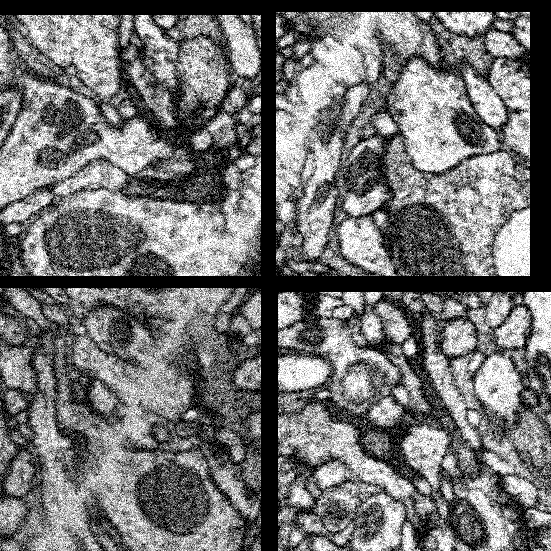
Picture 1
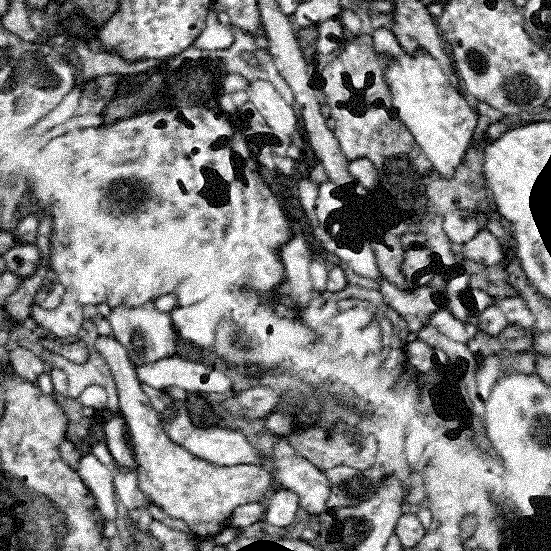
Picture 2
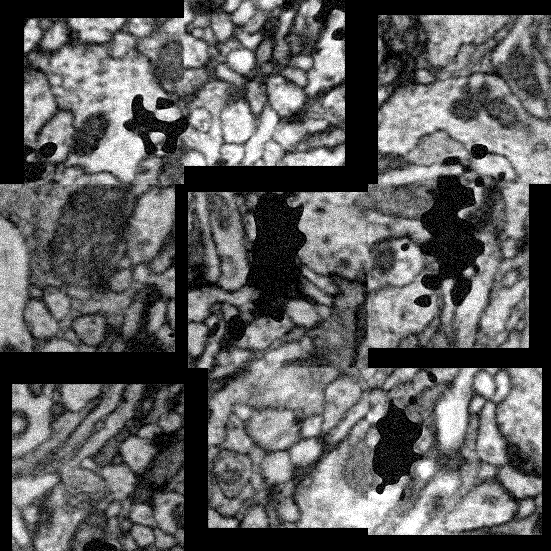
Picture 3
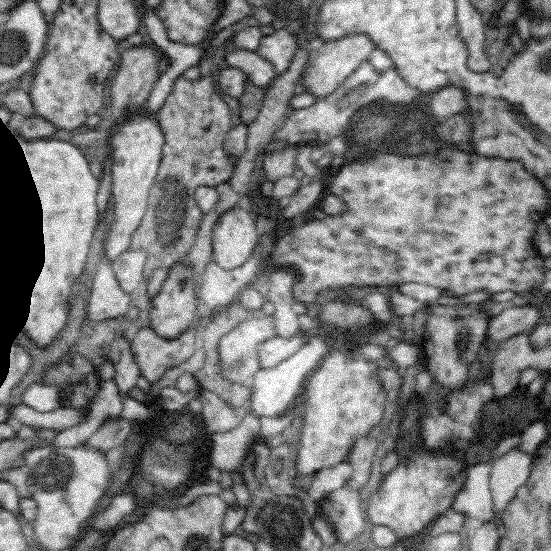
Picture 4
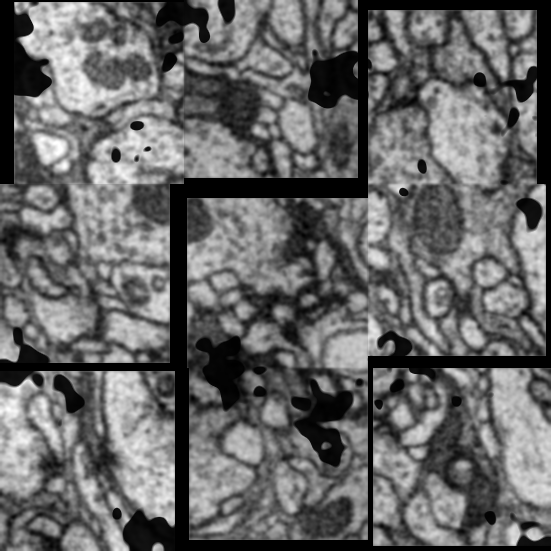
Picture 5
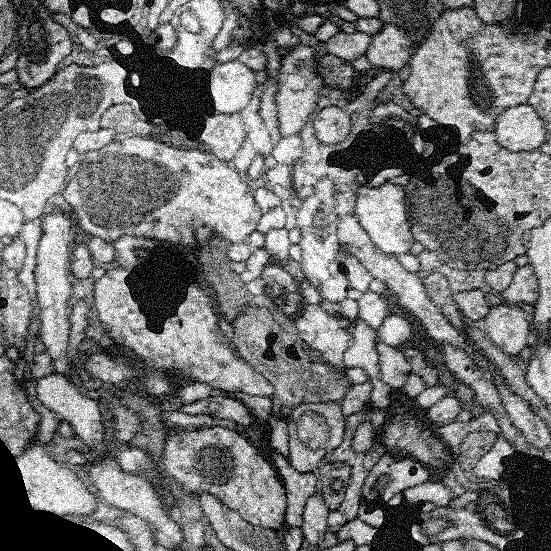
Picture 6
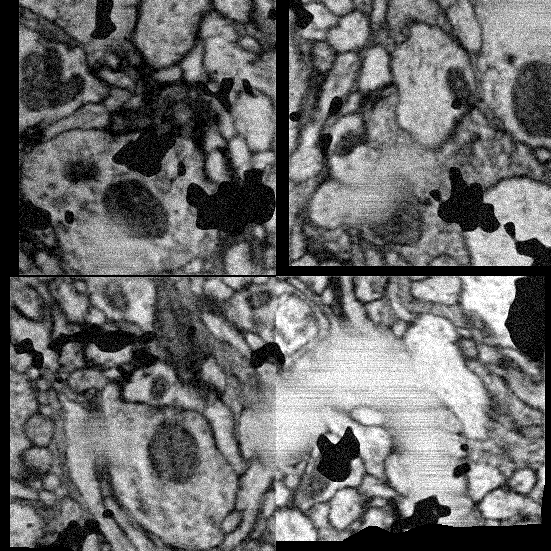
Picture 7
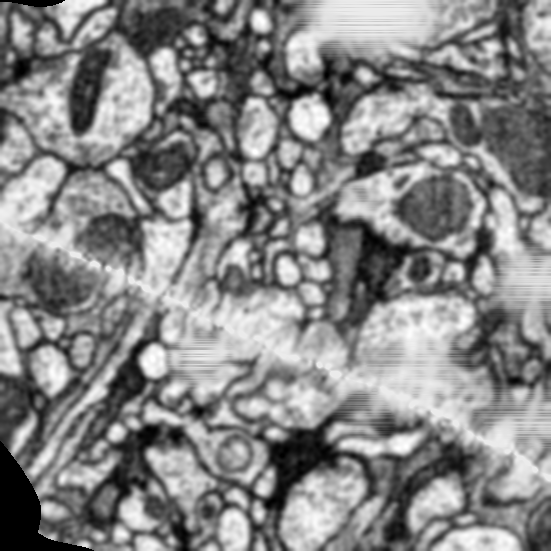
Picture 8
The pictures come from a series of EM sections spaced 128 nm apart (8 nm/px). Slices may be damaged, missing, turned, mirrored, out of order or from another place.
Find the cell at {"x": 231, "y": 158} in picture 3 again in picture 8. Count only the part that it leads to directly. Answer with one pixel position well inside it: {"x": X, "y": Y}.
{"x": 253, "y": 173}

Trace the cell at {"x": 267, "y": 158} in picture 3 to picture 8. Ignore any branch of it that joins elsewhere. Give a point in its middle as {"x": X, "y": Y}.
{"x": 301, "y": 183}

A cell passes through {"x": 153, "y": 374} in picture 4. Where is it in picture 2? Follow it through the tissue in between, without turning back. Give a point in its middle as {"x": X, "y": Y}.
{"x": 418, "y": 309}

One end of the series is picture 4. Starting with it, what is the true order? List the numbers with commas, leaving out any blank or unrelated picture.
4, 2, 5, 7, 1, 3, 6, 8

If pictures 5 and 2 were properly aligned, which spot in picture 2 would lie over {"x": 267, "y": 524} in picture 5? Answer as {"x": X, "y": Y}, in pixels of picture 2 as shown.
{"x": 304, "y": 527}

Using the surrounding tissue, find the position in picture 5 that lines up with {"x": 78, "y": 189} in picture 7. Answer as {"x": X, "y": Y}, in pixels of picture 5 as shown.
{"x": 139, "y": 182}

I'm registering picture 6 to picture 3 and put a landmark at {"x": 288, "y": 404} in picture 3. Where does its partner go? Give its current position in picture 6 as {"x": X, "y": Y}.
{"x": 299, "y": 412}

